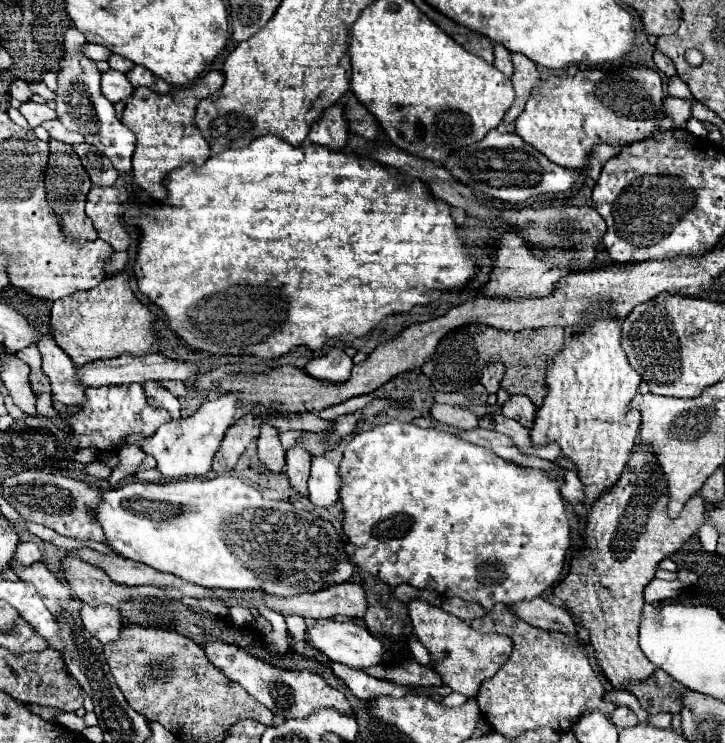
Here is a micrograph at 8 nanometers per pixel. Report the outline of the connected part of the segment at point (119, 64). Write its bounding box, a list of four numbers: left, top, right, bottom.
[108,54,134,72]

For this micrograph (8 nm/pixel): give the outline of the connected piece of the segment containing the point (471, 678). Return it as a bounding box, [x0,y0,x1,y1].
[408,600,512,698]

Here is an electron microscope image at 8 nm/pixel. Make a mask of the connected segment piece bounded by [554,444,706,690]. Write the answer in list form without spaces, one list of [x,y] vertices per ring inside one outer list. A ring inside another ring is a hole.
[[[636,444],[636,450],[632,452],[630,462],[626,464],[618,484],[604,496],[600,496],[600,500],[592,506],[588,514],[588,524],[584,530],[586,548],[574,554],[568,576],[554,588],[554,596],[558,596],[564,602],[564,608],[570,610],[572,618],[584,630],[588,630],[590,644],[594,646],[596,652],[596,664],[602,670],[602,674],[610,680],[610,684],[618,690],[626,682],[646,680],[656,670],[656,666],[644,656],[644,652],[638,646],[638,624],[644,606],[642,590],[654,578],[658,562],[676,552],[706,520],[706,502],[700,500],[700,496],[688,500],[682,514],[676,520],[670,520],[666,516],[666,506],[668,506],[668,490],[666,482],[662,480],[662,470],[656,464],[652,450],[648,446]]]

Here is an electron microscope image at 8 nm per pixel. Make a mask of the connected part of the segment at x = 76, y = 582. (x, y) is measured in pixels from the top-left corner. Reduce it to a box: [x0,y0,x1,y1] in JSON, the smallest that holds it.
[62,554,166,608]

